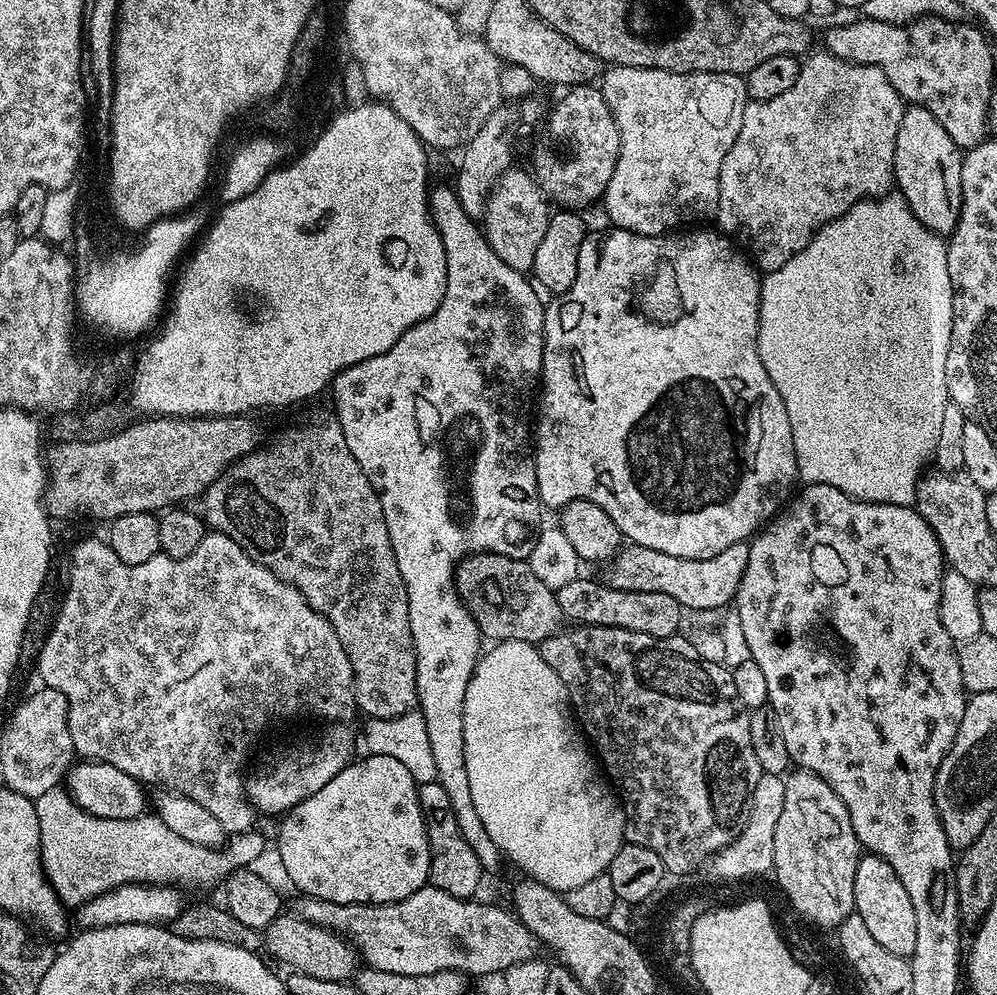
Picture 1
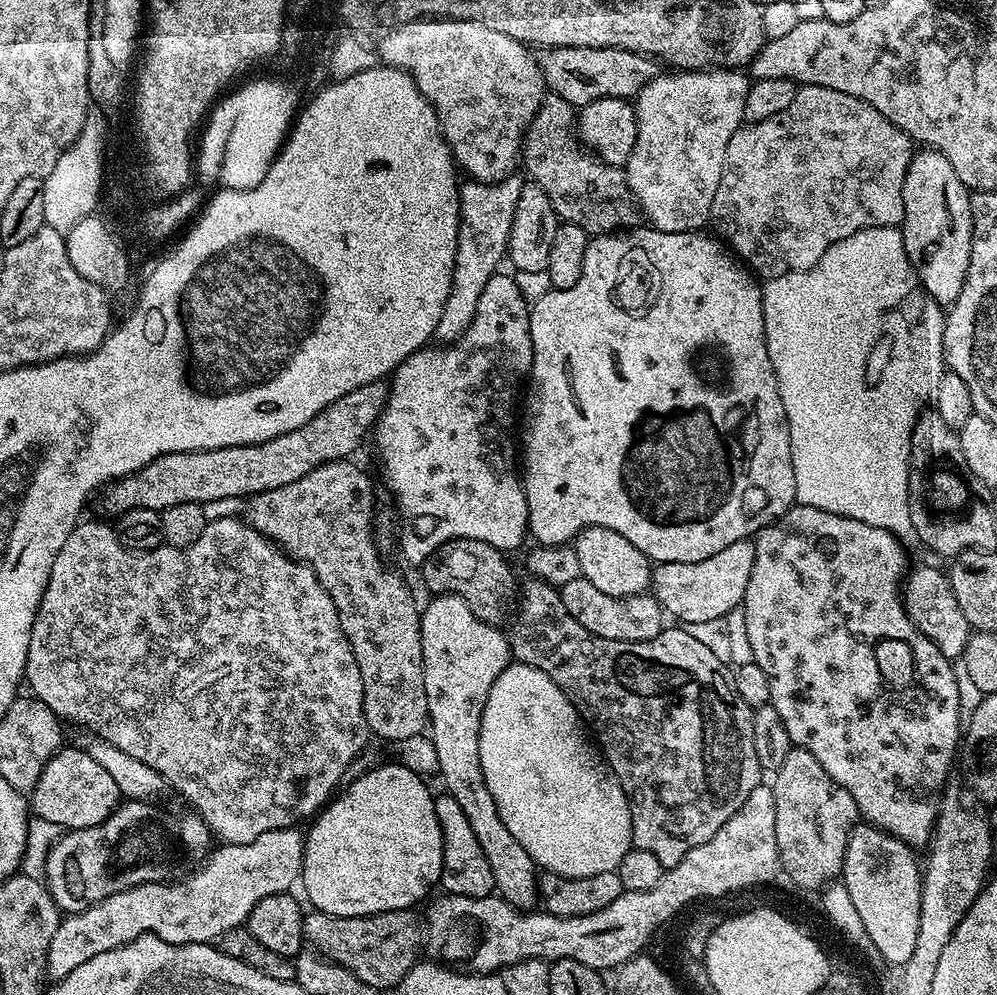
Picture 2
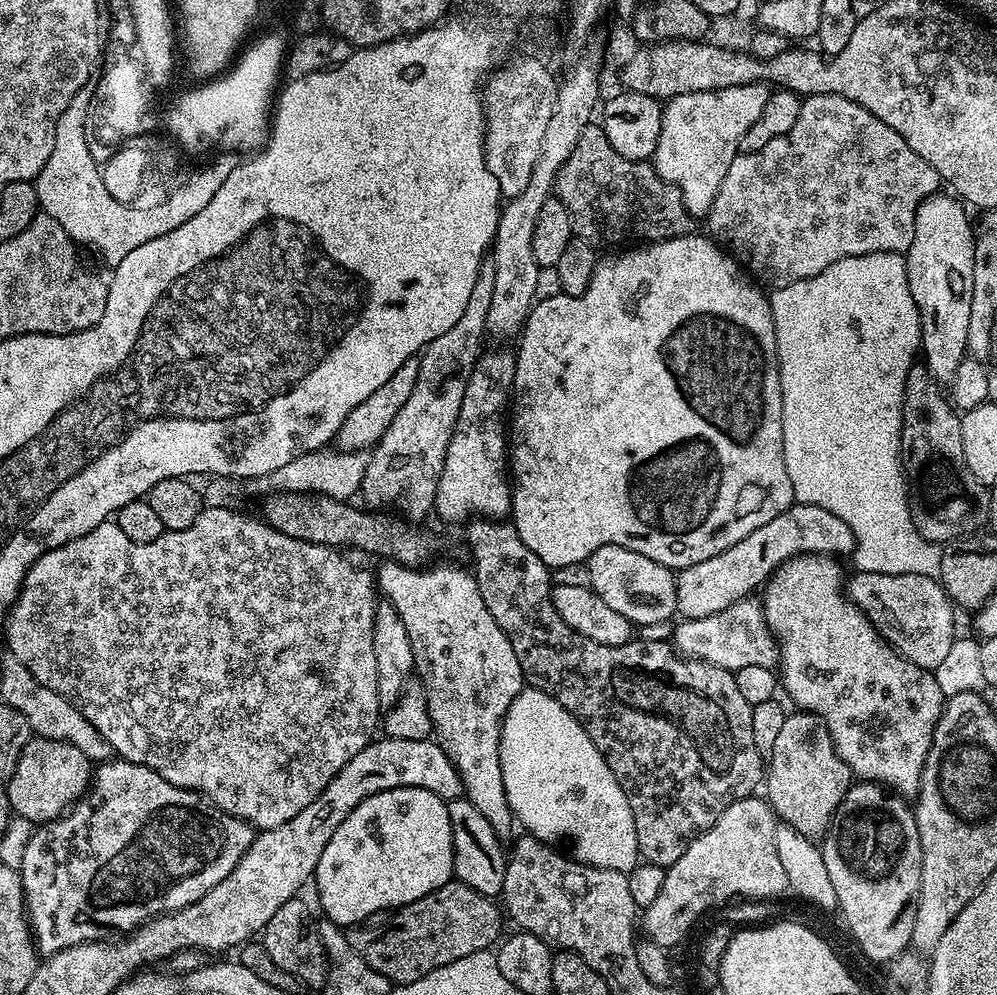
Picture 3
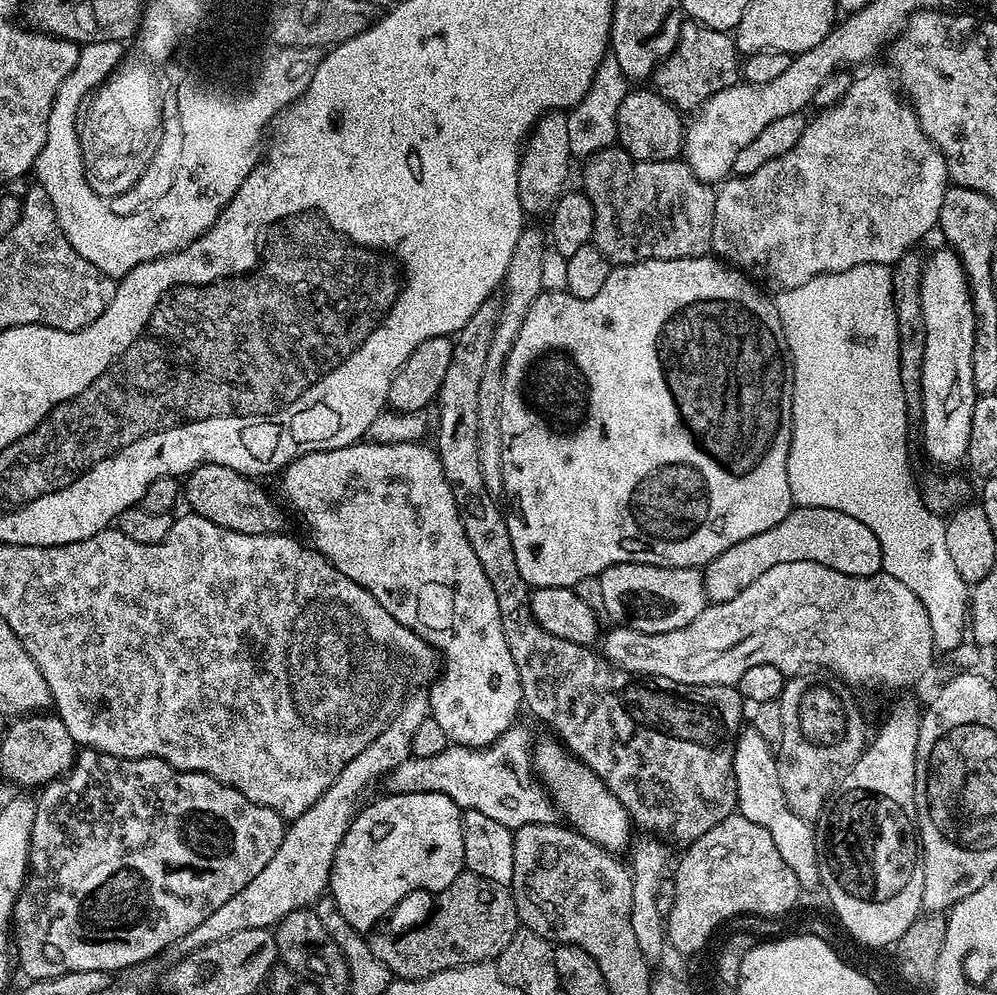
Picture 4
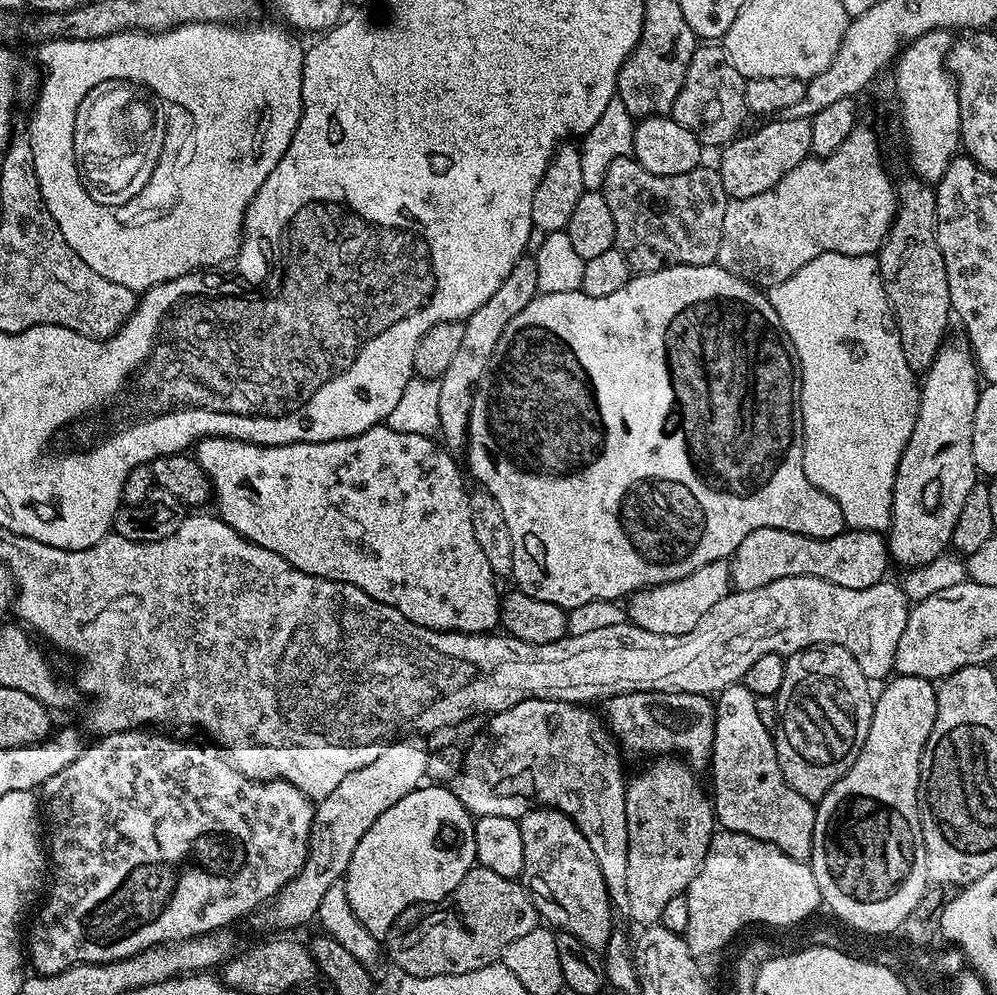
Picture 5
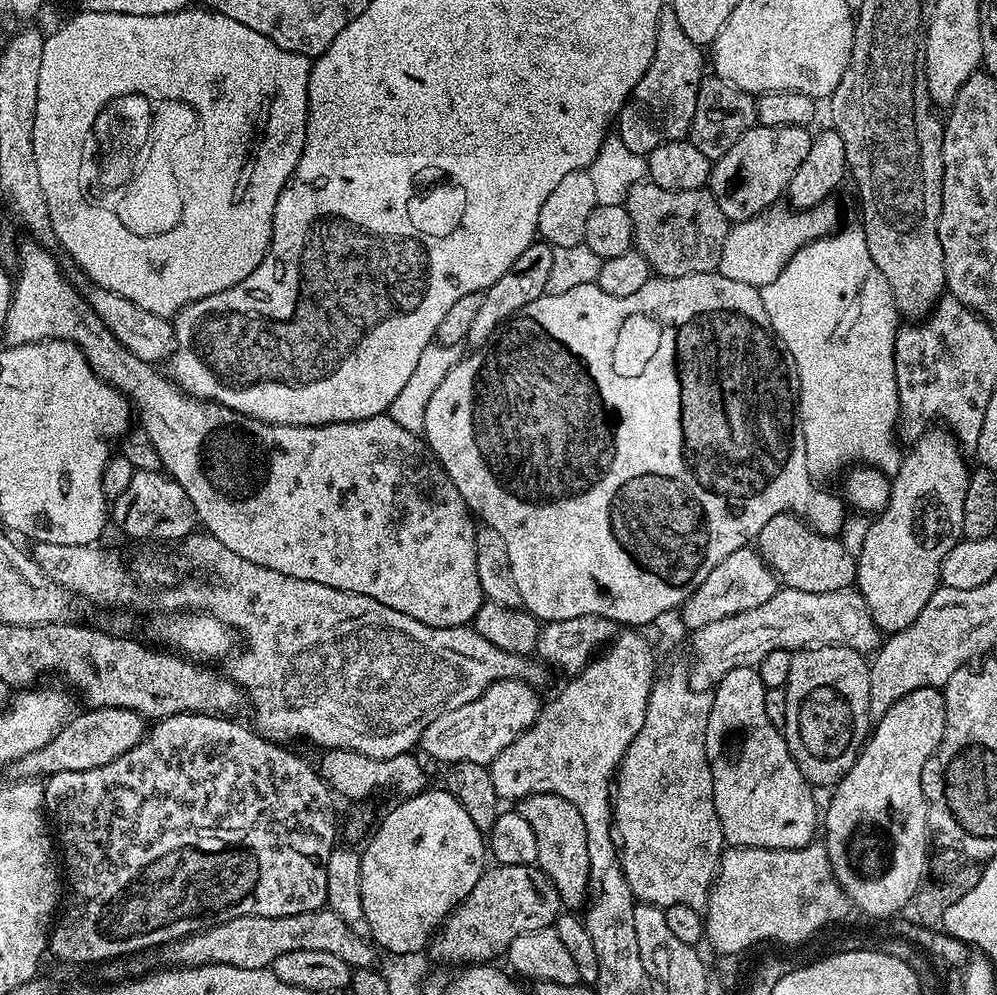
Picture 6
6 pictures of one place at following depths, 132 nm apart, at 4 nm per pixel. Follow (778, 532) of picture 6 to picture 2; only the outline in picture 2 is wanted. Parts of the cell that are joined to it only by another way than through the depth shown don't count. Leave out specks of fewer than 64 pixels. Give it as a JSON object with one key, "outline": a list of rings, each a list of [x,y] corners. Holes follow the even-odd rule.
{"outline":[[[751,539],[739,540],[698,562],[666,562],[652,570],[651,595],[673,621],[681,625],[728,618],[731,611],[744,603],[750,570],[754,566],[756,545]]]}

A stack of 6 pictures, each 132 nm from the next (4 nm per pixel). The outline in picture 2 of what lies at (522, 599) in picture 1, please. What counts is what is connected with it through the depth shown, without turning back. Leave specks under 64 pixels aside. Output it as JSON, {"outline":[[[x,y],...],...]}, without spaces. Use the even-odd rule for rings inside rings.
{"outline":[[[477,539],[448,540],[424,560],[420,571],[429,593],[458,596],[476,617],[497,625],[505,616],[508,603],[513,603],[518,594],[518,579],[502,556],[501,549]]]}

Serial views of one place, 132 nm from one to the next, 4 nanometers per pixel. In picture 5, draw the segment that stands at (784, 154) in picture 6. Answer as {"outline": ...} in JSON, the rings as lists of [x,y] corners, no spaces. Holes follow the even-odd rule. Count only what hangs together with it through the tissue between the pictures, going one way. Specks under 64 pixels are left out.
{"outline":[[[784,114],[761,124],[764,125],[753,132],[745,131],[737,135],[736,139],[719,153],[721,156],[718,171],[722,186],[731,199],[754,198],[754,194],[770,190],[778,182],[782,182],[782,178],[786,178],[786,174],[794,170],[794,166],[807,160],[811,153],[812,121],[809,117]]]}

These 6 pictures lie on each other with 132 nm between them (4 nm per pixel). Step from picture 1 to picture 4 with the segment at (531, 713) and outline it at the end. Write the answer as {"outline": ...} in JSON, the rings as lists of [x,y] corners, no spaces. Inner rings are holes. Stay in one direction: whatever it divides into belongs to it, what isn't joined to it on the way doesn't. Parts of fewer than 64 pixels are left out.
{"outline":[[[539,743],[534,754],[536,775],[552,797],[553,804],[575,831],[581,832],[586,838],[590,838],[598,846],[607,848],[613,854],[620,854],[624,847],[625,851],[633,839],[632,817],[622,806],[622,802],[618,802],[618,798],[610,794],[610,790],[600,781],[598,774],[594,774],[594,770],[587,768],[559,743],[556,744]]]}

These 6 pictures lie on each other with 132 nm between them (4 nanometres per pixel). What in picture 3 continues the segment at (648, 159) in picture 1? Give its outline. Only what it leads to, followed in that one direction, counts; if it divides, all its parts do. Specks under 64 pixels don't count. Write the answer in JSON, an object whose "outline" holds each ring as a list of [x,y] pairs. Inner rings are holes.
{"outline":[[[743,84],[730,86],[728,90],[717,92],[695,92],[673,96],[662,108],[662,130],[658,134],[658,146],[654,157],[656,172],[671,184],[676,184],[684,195],[686,210],[693,218],[707,217],[710,206],[718,194],[718,186],[722,186],[722,178],[726,178],[726,170],[730,170],[730,162],[740,152],[740,139],[750,126],[766,110],[766,102],[770,95],[767,84]]]}

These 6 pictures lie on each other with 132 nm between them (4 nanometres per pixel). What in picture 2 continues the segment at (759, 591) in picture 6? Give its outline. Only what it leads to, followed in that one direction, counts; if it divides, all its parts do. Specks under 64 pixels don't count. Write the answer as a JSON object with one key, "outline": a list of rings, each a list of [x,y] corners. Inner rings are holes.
{"outline":[[[590,526],[581,530],[574,541],[578,554],[578,566],[583,579],[589,580],[597,590],[603,590],[614,598],[623,596],[642,596],[649,591],[652,583],[653,565],[646,554],[626,542],[622,534],[606,530],[606,526]]]}

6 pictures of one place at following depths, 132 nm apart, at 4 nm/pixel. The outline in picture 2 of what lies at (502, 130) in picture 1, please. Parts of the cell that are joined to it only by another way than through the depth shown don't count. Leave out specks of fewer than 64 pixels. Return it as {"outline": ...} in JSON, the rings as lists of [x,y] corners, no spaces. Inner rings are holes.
{"outline":[[[519,175],[507,176],[496,184],[481,182],[466,182],[460,184],[460,225],[458,226],[458,242],[456,243],[456,257],[454,258],[454,274],[452,275],[452,289],[450,298],[442,310],[442,318],[436,327],[435,339],[441,345],[455,344],[461,334],[470,326],[474,314],[478,310],[478,298],[482,298],[482,290],[486,290],[486,282],[497,275],[500,263],[505,263],[508,254],[508,239],[510,226],[514,222],[514,210],[518,206],[520,191],[524,189],[525,181],[519,180]]]}

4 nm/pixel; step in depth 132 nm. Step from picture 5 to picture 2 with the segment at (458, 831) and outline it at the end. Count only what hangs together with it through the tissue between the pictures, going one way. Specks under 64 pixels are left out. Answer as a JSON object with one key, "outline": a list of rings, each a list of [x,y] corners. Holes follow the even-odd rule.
{"outline":[[[399,762],[393,764],[380,764],[369,772],[361,774],[357,780],[348,784],[348,789],[339,796],[333,795],[320,809],[318,815],[307,825],[306,835],[303,837],[304,860],[300,863],[299,883],[310,896],[315,911],[325,912],[338,918],[354,918],[355,916],[376,916],[380,912],[393,912],[394,910],[415,909],[419,900],[429,899],[428,891],[440,884],[442,874],[442,862],[444,861],[444,843],[442,842],[442,830],[438,826],[438,814],[434,814],[434,792],[424,785],[425,777],[419,772],[412,772]]]}

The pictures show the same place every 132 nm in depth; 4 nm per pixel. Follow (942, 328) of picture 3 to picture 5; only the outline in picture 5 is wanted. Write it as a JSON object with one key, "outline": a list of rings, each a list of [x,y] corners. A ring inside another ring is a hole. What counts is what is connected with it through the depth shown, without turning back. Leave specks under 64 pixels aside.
{"outline":[[[945,343],[936,352],[934,362],[923,373],[920,390],[920,409],[910,442],[902,450],[898,470],[894,478],[892,491],[892,521],[888,523],[886,539],[888,554],[893,561],[905,564],[905,569],[923,568],[945,555],[951,545],[954,526],[958,523],[958,514],[970,490],[978,482],[978,473],[974,466],[974,406],[978,406],[981,385],[978,381],[975,359],[967,347],[955,348]]]}

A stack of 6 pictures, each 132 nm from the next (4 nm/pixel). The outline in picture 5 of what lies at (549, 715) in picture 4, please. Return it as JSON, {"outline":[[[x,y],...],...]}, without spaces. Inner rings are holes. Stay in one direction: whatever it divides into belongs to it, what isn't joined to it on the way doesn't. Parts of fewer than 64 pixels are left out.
{"outline":[[[531,255],[521,256],[518,262],[514,262],[514,270],[506,274],[506,282],[502,282],[502,286],[498,286],[498,290],[494,290],[494,294],[490,294],[490,298],[486,298],[486,302],[482,302],[482,306],[478,306],[478,310],[474,310],[474,314],[463,321],[462,342],[450,366],[446,366],[439,378],[438,436],[443,447],[453,454],[463,453],[468,447],[472,397],[476,395],[476,389],[487,373],[498,346],[498,338],[502,338],[502,330],[506,330],[513,318],[518,318],[518,314],[522,314],[522,310],[526,310],[526,306],[530,306],[530,302],[540,292],[539,268],[540,265]],[[623,692],[608,697],[603,708],[605,716],[603,719],[606,724],[608,719],[617,742],[628,752],[658,752],[654,754],[688,752],[687,759],[693,765],[694,763],[707,765],[711,761],[716,729],[716,706],[707,695],[699,692]]]}

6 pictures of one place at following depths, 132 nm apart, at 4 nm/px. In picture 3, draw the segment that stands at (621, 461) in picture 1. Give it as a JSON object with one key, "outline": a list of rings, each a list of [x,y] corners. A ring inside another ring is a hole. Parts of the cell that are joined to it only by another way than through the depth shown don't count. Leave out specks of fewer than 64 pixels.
{"outline":[[[696,235],[657,240],[647,246],[621,251],[624,252],[621,256],[601,259],[594,270],[594,278],[590,278],[586,294],[561,294],[537,300],[524,323],[524,331],[518,337],[520,349],[514,352],[516,373],[512,383],[514,411],[510,416],[510,520],[518,530],[518,538],[522,538],[522,542],[530,546],[530,550],[534,550],[534,554],[538,554],[550,570],[583,564],[590,554],[594,554],[594,550],[611,544],[634,550],[634,554],[646,554],[646,558],[654,558],[654,562],[673,570],[694,566],[698,562],[706,562],[706,558],[722,554],[734,546],[734,542],[746,538],[750,530],[766,526],[770,518],[778,518],[778,514],[794,503],[782,446],[780,363],[769,297],[765,289],[715,240],[707,235]]]}

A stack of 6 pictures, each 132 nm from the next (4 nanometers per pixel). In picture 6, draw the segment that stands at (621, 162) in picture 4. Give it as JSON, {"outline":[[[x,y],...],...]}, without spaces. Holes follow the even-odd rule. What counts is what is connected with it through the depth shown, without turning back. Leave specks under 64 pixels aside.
{"outline":[[[645,178],[632,185],[623,205],[634,226],[635,251],[644,255],[657,277],[689,276],[719,269],[730,222],[718,207],[711,187],[671,192]]]}

